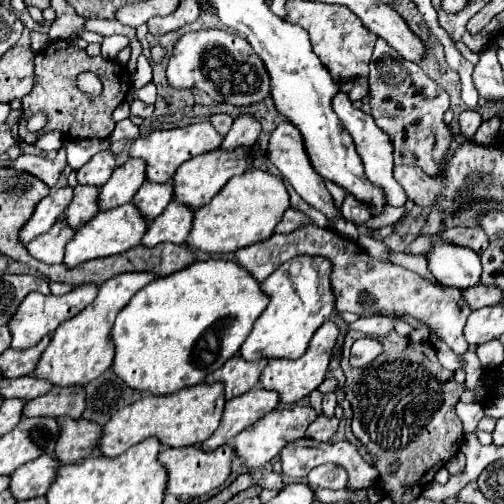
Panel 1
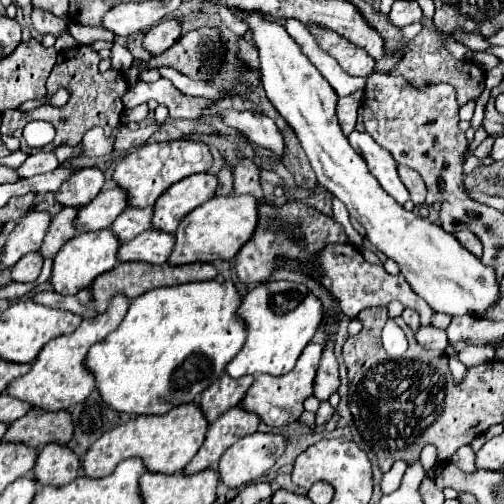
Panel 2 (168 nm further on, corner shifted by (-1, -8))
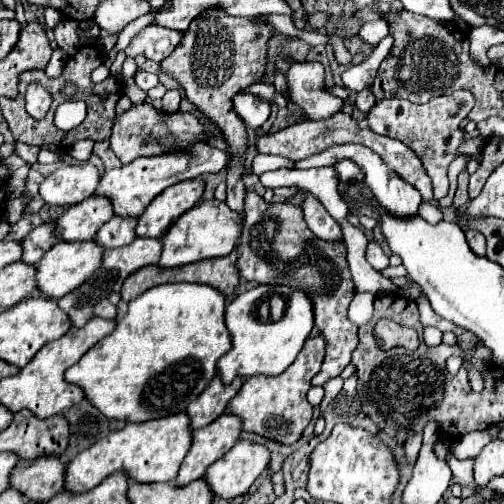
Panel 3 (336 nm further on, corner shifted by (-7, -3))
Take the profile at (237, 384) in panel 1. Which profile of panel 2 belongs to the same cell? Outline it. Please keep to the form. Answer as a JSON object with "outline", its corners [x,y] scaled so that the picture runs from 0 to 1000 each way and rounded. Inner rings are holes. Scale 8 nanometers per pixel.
{"outline":[[[440,742],[433,754],[425,754],[425,762],[417,762],[401,778],[401,794],[397,794],[397,806],[409,821],[409,833],[425,837],[437,821],[472,806],[484,794],[500,758],[504,758],[504,746],[460,750],[448,742]]]}

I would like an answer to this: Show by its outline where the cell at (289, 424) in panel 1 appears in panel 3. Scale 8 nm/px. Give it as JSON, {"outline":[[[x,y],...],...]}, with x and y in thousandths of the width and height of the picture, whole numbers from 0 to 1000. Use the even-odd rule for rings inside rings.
{"outline":[[[472,875],[444,907],[413,927],[401,950],[429,986],[456,994],[488,982],[524,927],[532,927],[532,895],[520,883]]]}

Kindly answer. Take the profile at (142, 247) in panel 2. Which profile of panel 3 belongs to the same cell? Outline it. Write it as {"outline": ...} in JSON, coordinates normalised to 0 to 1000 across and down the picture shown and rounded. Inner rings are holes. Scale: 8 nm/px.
{"outline":[[[266,474],[258,486],[234,490],[234,494],[214,494],[202,506],[202,526],[147,577],[139,577],[135,585],[127,585],[123,593],[115,593],[115,609],[139,629],[147,649],[167,649],[167,641],[175,641],[187,629],[187,605],[214,593],[222,581],[234,581],[242,562],[250,558],[250,550],[258,550],[266,538],[290,530],[290,526],[310,526],[317,514],[317,474]]]}

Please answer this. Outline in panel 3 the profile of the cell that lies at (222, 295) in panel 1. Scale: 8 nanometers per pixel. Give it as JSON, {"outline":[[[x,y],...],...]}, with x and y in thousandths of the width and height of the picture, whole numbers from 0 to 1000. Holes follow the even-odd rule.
{"outline":[[[333,562],[302,569],[302,577],[254,601],[254,621],[234,633],[230,653],[198,673],[155,720],[135,728],[127,752],[163,768],[175,800],[214,831],[282,839],[361,819],[429,744],[429,712],[460,688],[452,657],[444,657],[444,609],[448,597],[425,577],[425,569],[417,573],[393,562]]]}

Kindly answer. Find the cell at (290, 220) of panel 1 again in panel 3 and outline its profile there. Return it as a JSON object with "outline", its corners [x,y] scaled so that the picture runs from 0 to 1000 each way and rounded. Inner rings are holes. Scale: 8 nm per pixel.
{"outline":[[[488,383],[488,427],[484,427],[476,478],[472,478],[472,498],[476,498],[472,534],[488,558],[508,558],[516,565],[571,565],[579,573],[603,577],[615,589],[619,617],[623,617],[623,645],[635,653],[635,661],[651,677],[647,712],[631,744],[619,752],[619,764],[643,764],[651,752],[671,748],[679,740],[679,732],[694,720],[694,704],[702,688],[710,685],[710,649],[690,637],[690,605],[702,589],[702,562],[698,562],[698,546],[687,518],[687,486],[643,482],[639,474],[627,474],[619,458],[611,458],[611,450],[603,450],[603,435],[595,419],[595,387],[599,383],[587,383],[567,403],[544,407],[544,403],[528,403],[508,383]]]}

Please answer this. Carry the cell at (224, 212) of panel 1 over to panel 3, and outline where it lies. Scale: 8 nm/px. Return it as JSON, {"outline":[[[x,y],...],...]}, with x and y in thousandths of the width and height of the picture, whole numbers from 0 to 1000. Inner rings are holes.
{"outline":[[[401,399],[397,407],[381,411],[365,427],[357,427],[337,458],[321,470],[321,510],[313,518],[317,530],[357,530],[373,522],[389,522],[401,514],[421,514],[421,510],[444,510],[452,506],[480,458],[480,435],[460,419],[448,403],[440,399]]]}

